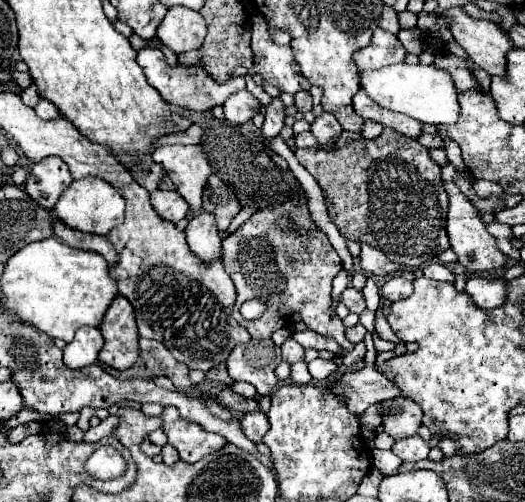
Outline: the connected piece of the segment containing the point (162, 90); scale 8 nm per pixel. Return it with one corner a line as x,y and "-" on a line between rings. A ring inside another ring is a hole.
146,47
146,49
140,49
138,51
138,57
136,61
140,63
140,67
144,69
144,75
148,79
148,83
152,87
158,89
158,93
168,101
168,103
174,103
174,105
180,105
180,107
188,107
188,109
194,109
194,111
208,111
216,105
222,105
232,93
240,91
246,87
244,77
236,77
232,79
232,87
226,87
226,85
220,85
216,81
212,81
208,77
208,73
198,67
198,65
192,65
190,69
186,65
176,65
176,67
168,67
166,59
164,59
164,53
160,49
154,49
154,47

